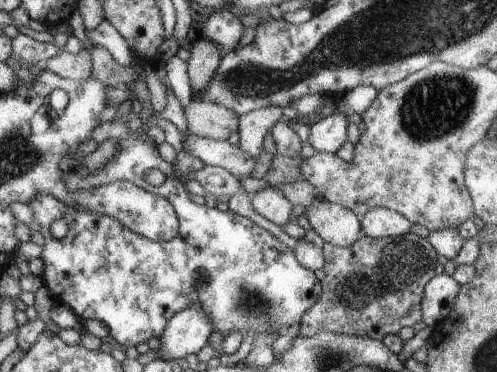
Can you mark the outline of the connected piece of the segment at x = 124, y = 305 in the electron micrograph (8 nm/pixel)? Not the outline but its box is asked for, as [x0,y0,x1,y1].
[27,101,322,348]

